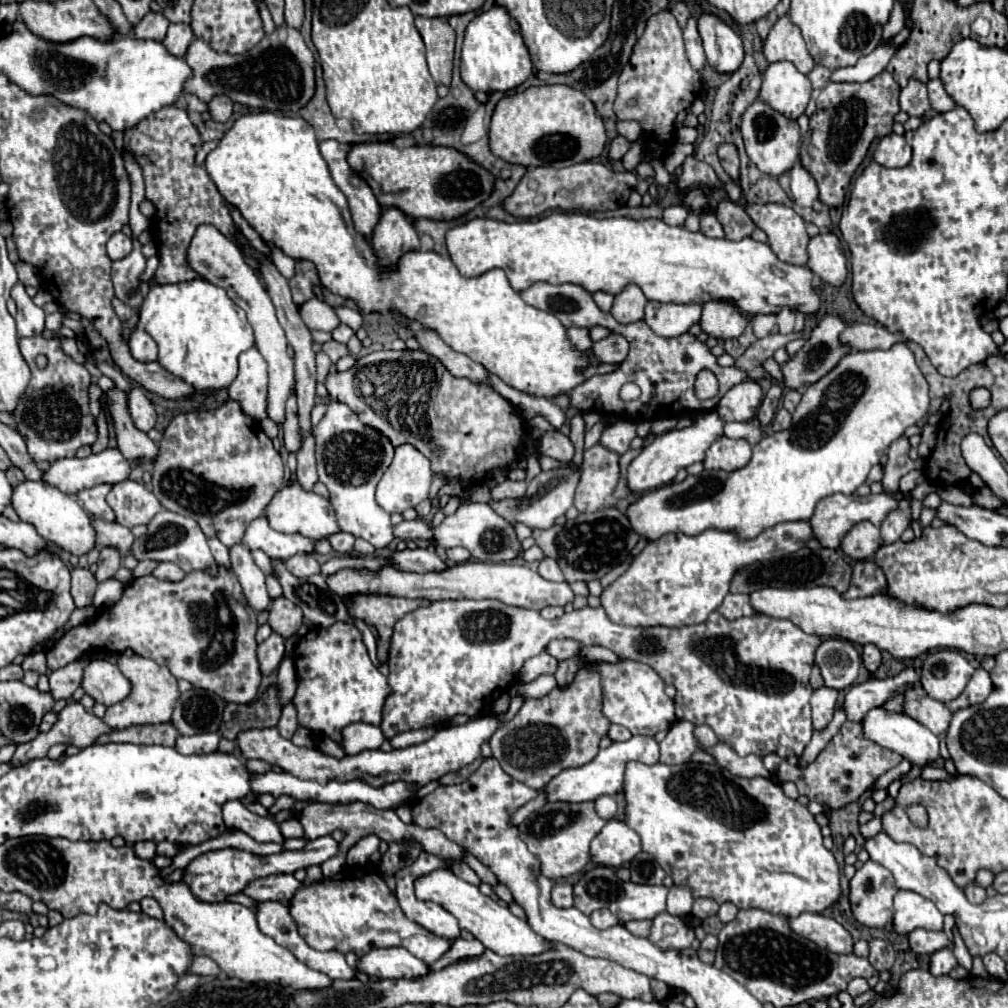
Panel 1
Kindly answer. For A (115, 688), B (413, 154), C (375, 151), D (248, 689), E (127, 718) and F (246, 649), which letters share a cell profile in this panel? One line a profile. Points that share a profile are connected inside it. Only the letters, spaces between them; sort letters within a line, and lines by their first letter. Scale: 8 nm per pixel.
A
B C
D F
E

